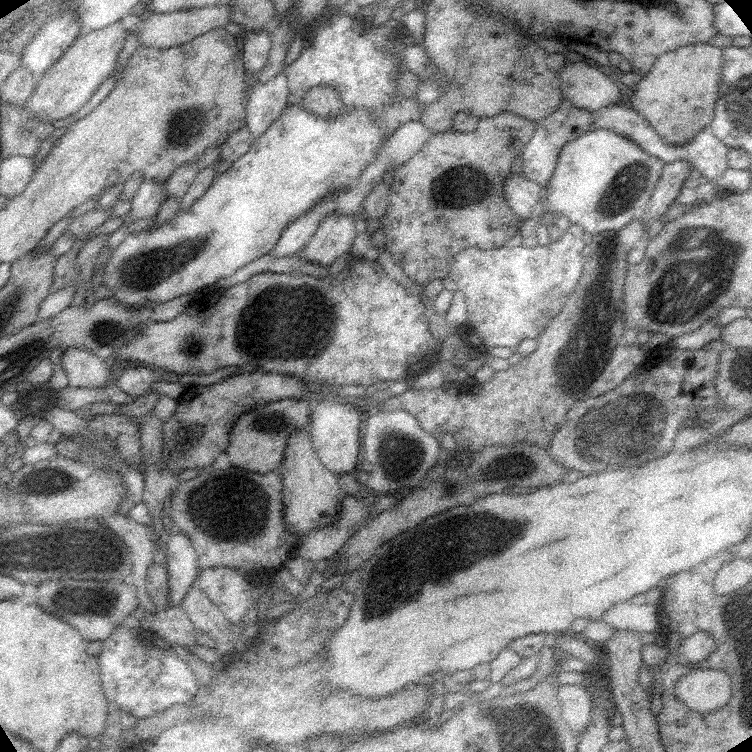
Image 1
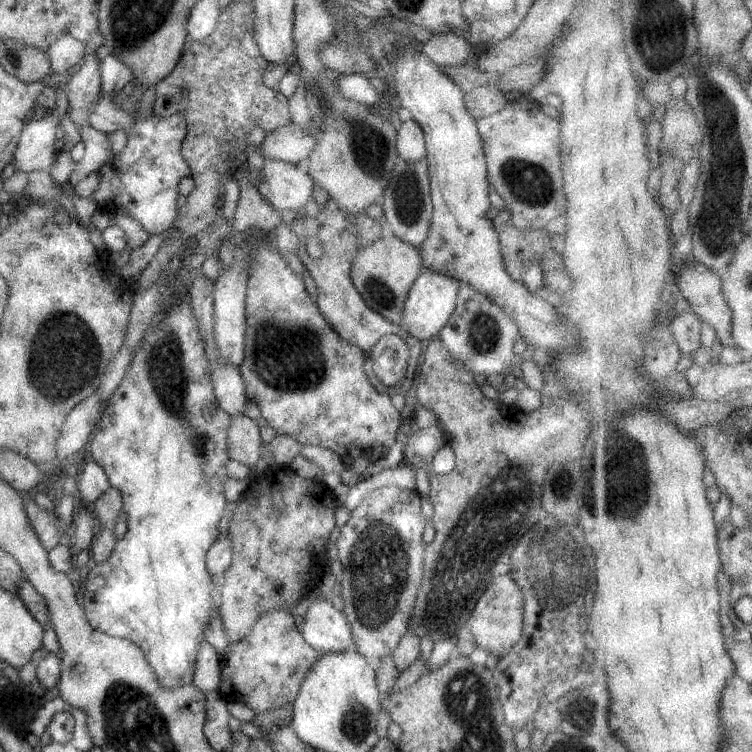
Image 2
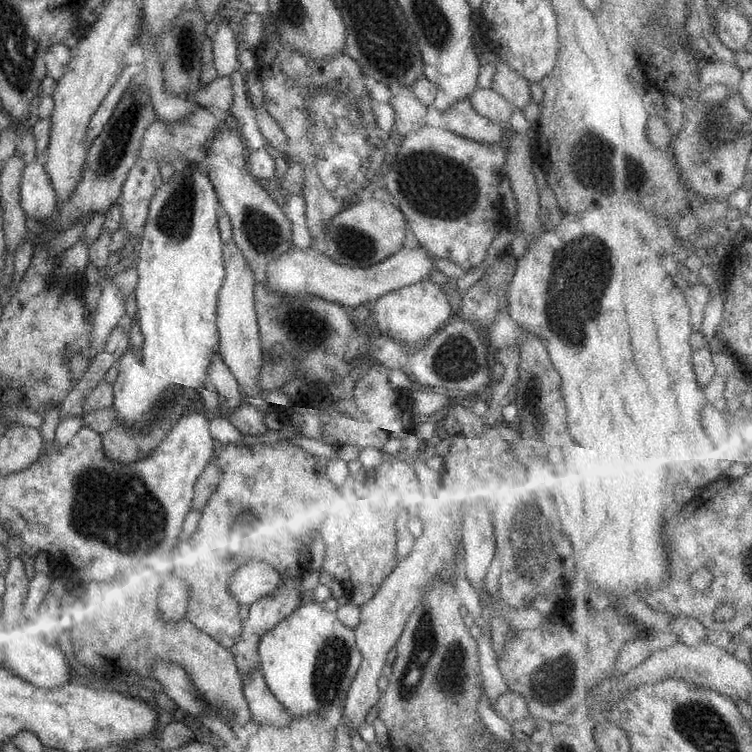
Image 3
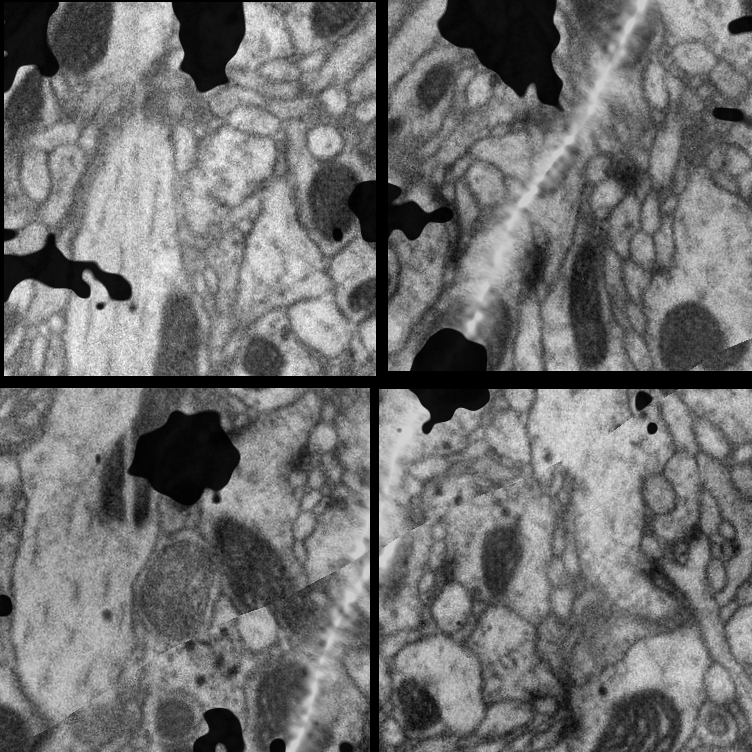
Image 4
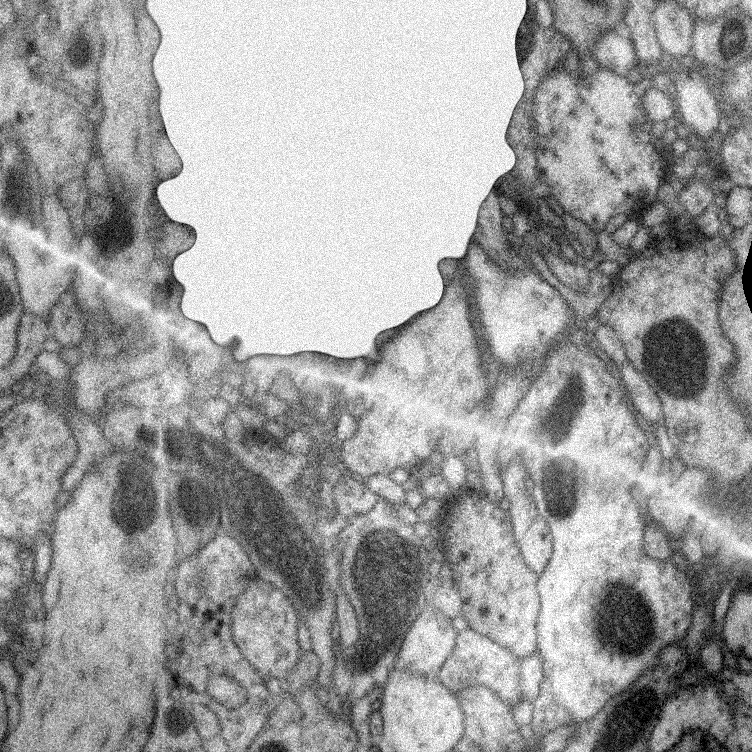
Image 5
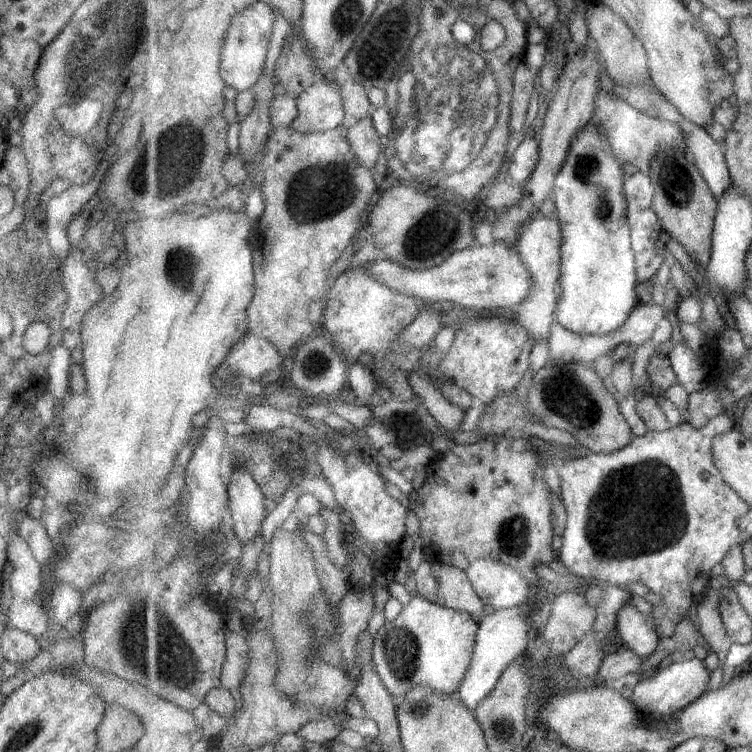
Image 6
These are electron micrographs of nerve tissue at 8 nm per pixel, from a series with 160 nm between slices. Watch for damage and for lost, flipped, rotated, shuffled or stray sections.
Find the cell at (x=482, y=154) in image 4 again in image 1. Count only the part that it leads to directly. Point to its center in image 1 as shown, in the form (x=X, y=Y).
(x=84, y=367)

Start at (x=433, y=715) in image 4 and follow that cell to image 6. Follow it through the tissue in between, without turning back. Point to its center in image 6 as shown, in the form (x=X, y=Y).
(x=430, y=646)

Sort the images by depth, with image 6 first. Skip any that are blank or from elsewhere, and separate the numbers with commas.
6, 3, 1, 4, 2, 5

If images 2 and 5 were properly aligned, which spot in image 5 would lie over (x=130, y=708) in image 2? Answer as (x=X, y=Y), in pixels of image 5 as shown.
(x=631, y=712)

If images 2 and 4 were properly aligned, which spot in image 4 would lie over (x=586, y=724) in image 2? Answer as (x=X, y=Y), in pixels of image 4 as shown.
(x=167, y=736)

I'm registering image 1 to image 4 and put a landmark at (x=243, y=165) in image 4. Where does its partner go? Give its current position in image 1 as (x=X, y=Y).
(x=248, y=599)

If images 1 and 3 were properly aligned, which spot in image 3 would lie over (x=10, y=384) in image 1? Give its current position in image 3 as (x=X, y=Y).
(x=205, y=62)

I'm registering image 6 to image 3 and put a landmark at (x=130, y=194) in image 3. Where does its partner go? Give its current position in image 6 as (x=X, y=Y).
(x=640, y=194)

